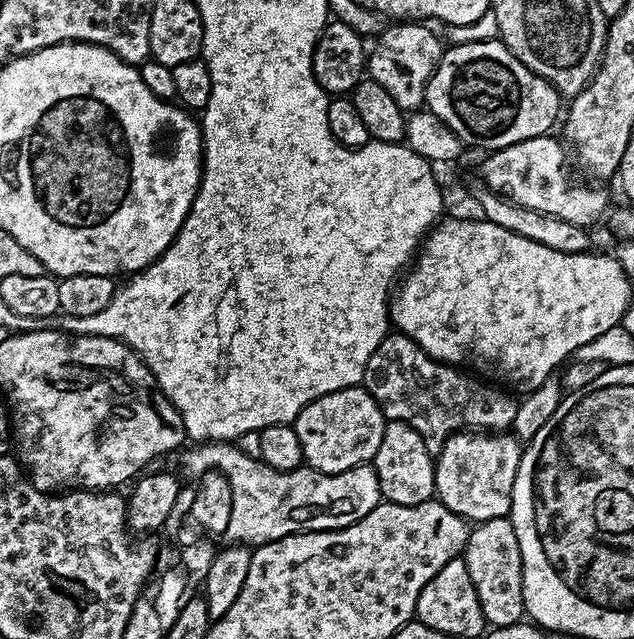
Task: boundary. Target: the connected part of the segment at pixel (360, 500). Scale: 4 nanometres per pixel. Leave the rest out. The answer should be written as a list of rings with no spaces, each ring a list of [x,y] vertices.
[[[200,442],[195,446],[192,446],[192,449],[190,449],[189,452],[184,456],[184,472],[188,476],[199,478],[200,476],[206,474],[207,471],[212,469],[223,472],[227,476],[230,490],[232,491],[232,509],[230,510],[229,526],[226,533],[227,539],[229,541],[235,542],[237,544],[259,546],[261,544],[268,544],[272,540],[281,540],[287,536],[294,536],[298,532],[334,532],[338,528],[345,528],[354,522],[358,522],[362,518],[366,518],[366,514],[370,514],[370,510],[374,510],[382,502],[380,487],[378,486],[378,474],[376,473],[375,467],[373,467],[371,463],[359,464],[350,470],[339,472],[333,476],[326,474],[325,472],[315,472],[313,468],[307,466],[295,468],[293,472],[279,472],[270,466],[266,466],[264,461],[257,458],[255,455],[252,455],[253,457],[247,456],[247,454],[244,453],[242,449],[236,447],[240,446],[237,446],[232,442]]]

